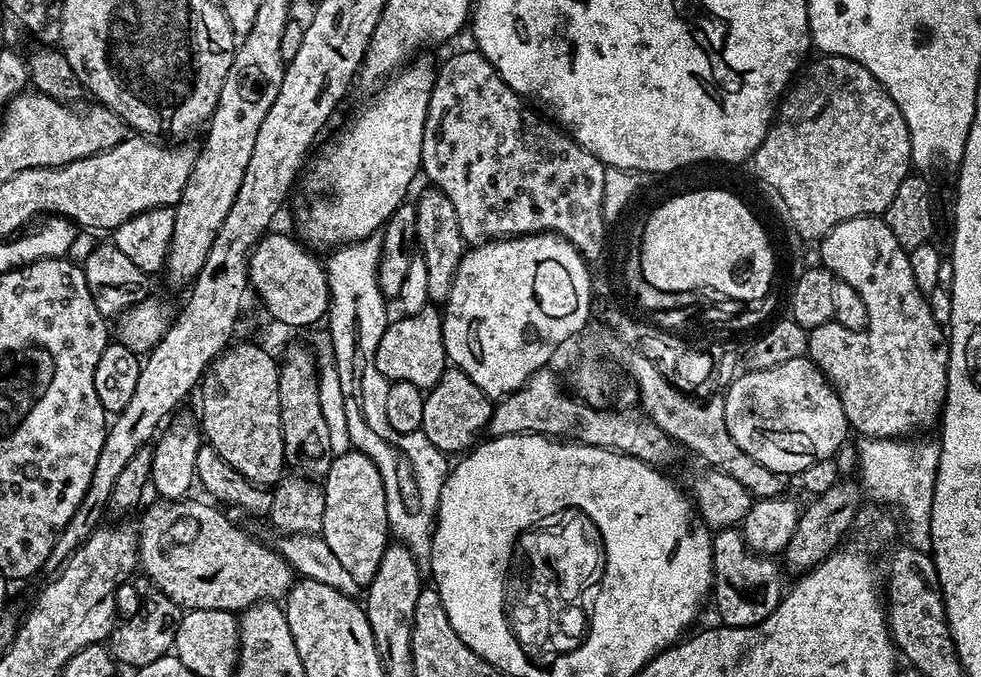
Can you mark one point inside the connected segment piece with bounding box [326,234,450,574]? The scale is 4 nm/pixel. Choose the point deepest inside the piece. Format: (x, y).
(413, 470)

